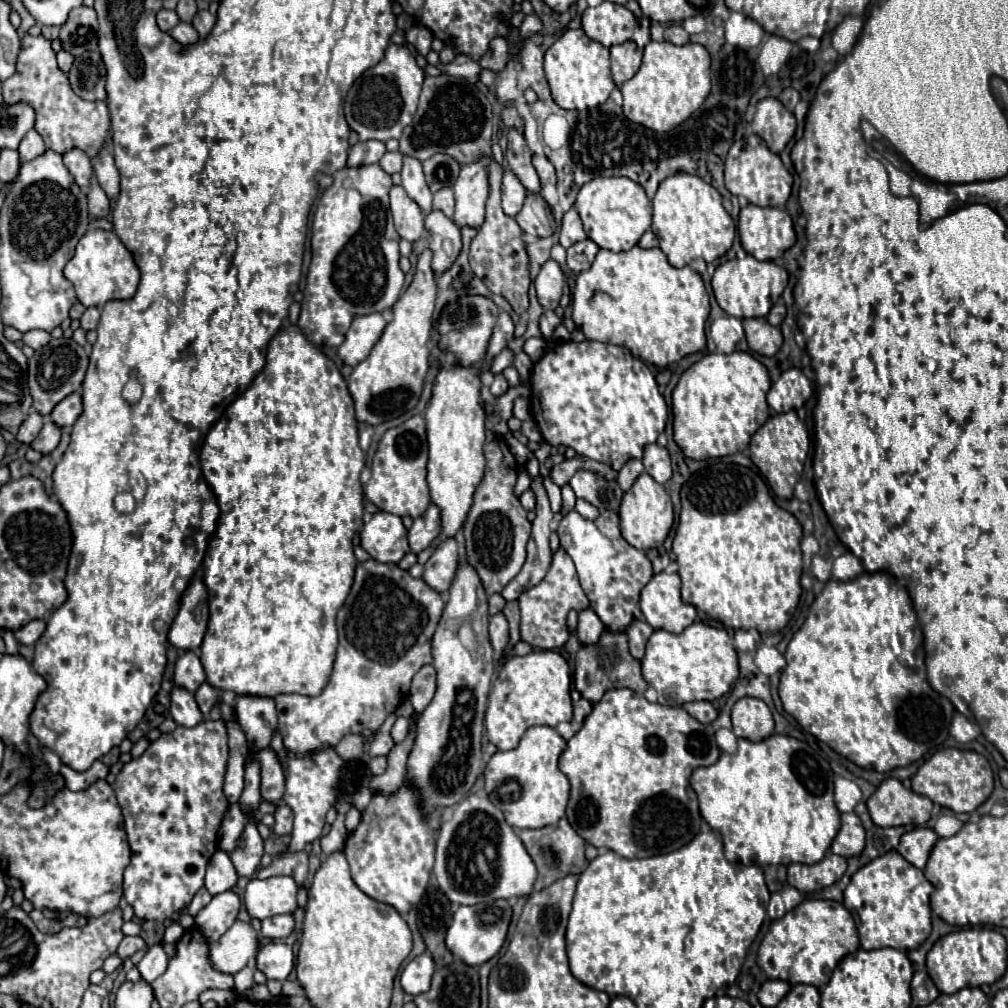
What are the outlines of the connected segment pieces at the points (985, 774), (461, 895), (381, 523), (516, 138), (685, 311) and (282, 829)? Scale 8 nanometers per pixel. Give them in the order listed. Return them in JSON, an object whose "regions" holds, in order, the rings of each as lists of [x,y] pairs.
{"regions":[[[[941,749],[933,753],[913,775],[911,789],[919,795],[929,797],[933,803],[947,807],[955,813],[971,813],[975,811],[993,791],[993,771],[989,761],[975,753],[963,749]]],[[[475,793],[467,795],[461,803],[457,803],[449,813],[449,817],[441,823],[437,835],[437,853],[433,871],[447,899],[451,903],[461,905],[475,905],[493,899],[511,899],[529,895],[535,883],[535,863],[531,863],[531,857],[527,855],[519,835],[505,823],[503,813],[487,797],[479,797]]],[[[377,511],[361,531],[361,547],[381,563],[399,563],[409,553],[407,529],[401,517]]],[[[509,127],[507,139],[509,139],[509,147],[505,151],[505,159],[507,159],[509,167],[511,167],[511,171],[515,173],[515,177],[521,181],[521,185],[529,193],[541,193],[539,177],[537,177],[537,171],[535,171],[535,167],[531,163],[533,151],[529,149],[523,133],[519,133],[515,127]]],[[[635,245],[633,249],[621,253],[599,249],[591,267],[577,275],[571,309],[575,325],[585,333],[587,339],[627,347],[635,357],[657,367],[665,367],[673,361],[683,359],[689,353],[705,349],[705,321],[709,317],[709,295],[705,291],[703,279],[691,267],[677,269],[669,265],[665,253],[659,247],[641,249],[639,245]]],[[[287,805],[277,807],[273,831],[275,831],[277,835],[289,835],[289,833],[293,831],[293,815],[291,815],[291,809],[289,809]]]]}

